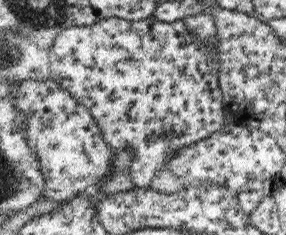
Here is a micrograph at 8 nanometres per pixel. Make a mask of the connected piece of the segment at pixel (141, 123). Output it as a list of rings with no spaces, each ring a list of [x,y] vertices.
[[[151,16],[129,21],[108,17],[91,25],[61,30],[48,55],[50,78],[90,111],[112,154],[110,174],[91,191],[96,206],[117,186],[150,187],[158,168],[165,166],[176,152],[195,143],[200,145],[204,138],[225,125],[216,47],[202,43],[183,20],[160,22]]]

